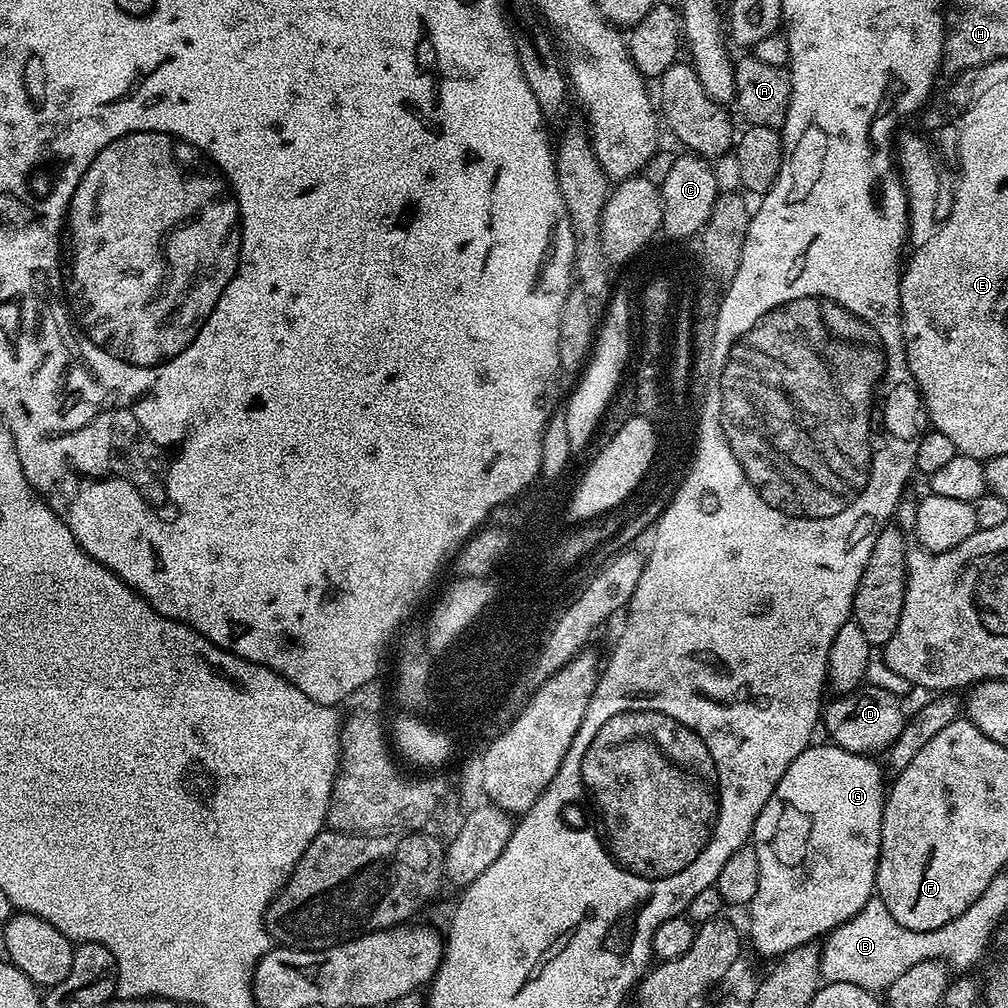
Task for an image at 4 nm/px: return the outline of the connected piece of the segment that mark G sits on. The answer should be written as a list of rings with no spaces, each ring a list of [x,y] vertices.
[[[824,742],[821,748],[809,746],[782,774],[778,786],[774,786],[774,794],[766,802],[762,814],[758,814],[756,824],[752,828],[750,837],[751,847],[755,848],[758,854],[758,894],[754,894],[750,911],[752,911],[752,921],[748,924],[748,932],[752,935],[752,944],[764,956],[779,958],[790,950],[794,950],[803,944],[817,941],[819,938],[827,937],[833,928],[839,924],[845,924],[862,906],[866,906],[868,900],[873,899],[876,892],[876,867],[880,861],[880,843],[882,842],[882,814],[884,813],[884,801],[886,799],[886,772],[883,767],[875,764],[871,755],[863,752],[847,752],[836,747],[831,742]]]

